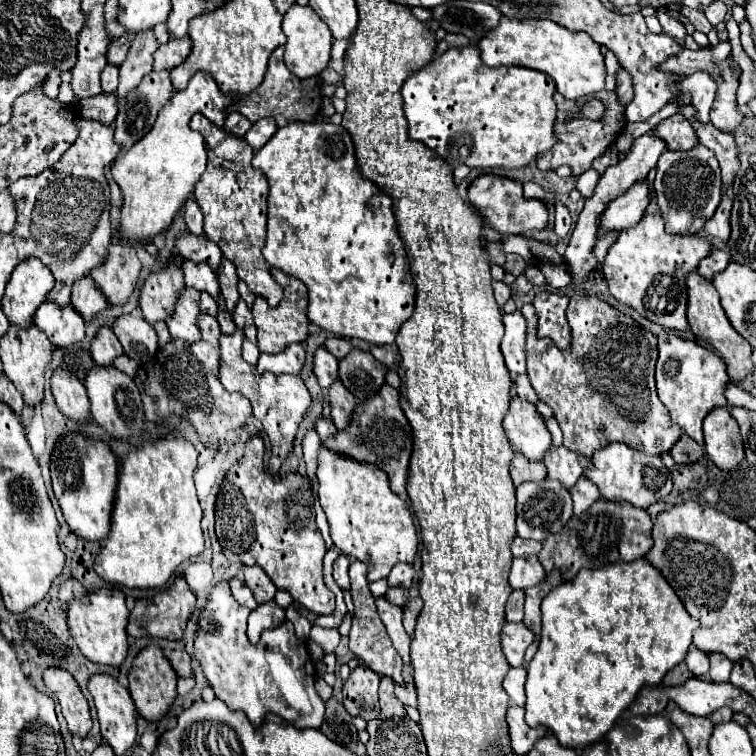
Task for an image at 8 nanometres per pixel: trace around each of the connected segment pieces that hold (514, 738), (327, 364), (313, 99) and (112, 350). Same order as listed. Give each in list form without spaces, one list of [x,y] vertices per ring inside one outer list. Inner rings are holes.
[[[509,707],[507,711],[507,723],[509,723],[509,739],[511,739],[511,751],[513,755],[527,755],[531,747],[547,733],[545,727],[529,729],[529,725],[523,719],[523,707]]]
[[[321,345],[315,351],[315,375],[323,389],[329,389],[339,379],[339,361]]]
[[[277,47],[273,51],[273,55],[269,57],[269,67],[265,73],[263,83],[259,85],[259,89],[255,93],[251,93],[251,97],[243,99],[238,103],[232,104],[225,109],[225,115],[233,111],[243,113],[251,123],[257,123],[263,117],[273,117],[277,121],[277,127],[285,127],[289,123],[297,121],[315,121],[317,113],[321,109],[321,85],[317,77],[309,77],[309,79],[299,79],[295,77],[283,63],[283,47]]]
[[[111,327],[99,329],[97,337],[91,343],[91,357],[93,357],[95,365],[109,367],[109,365],[113,365],[115,357],[119,357],[119,355],[123,355],[123,349],[121,349],[121,343],[117,341],[117,337],[113,335]]]

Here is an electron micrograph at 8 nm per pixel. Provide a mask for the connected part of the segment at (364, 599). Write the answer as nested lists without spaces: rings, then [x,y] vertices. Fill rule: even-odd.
[[[353,561],[349,565],[349,577],[351,577],[351,597],[355,605],[355,615],[353,615],[353,627],[349,633],[349,649],[355,653],[355,657],[365,663],[369,669],[373,669],[379,675],[391,677],[395,683],[403,683],[401,669],[403,669],[403,659],[401,655],[393,649],[387,629],[383,621],[379,619],[379,613],[375,609],[373,595],[369,591],[369,581],[367,581],[367,565],[361,561]]]

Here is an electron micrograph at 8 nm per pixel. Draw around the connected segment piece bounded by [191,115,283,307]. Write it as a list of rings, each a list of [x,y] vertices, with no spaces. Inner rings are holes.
[[[193,115],[191,119],[191,129],[199,129],[207,141],[207,169],[199,179],[199,185],[195,187],[195,201],[199,203],[199,207],[203,209],[205,215],[205,235],[209,241],[217,243],[223,257],[229,259],[231,263],[235,263],[239,279],[247,283],[247,287],[255,293],[261,295],[269,301],[271,307],[277,307],[279,301],[283,299],[283,289],[279,287],[279,283],[271,277],[269,267],[265,263],[265,257],[261,253],[261,249],[265,247],[265,225],[267,225],[267,197],[269,197],[269,187],[267,187],[267,179],[261,171],[255,171],[251,167],[251,159],[253,159],[253,149],[245,143],[245,139],[233,137],[229,133],[225,133],[221,127],[209,123],[203,115]]]

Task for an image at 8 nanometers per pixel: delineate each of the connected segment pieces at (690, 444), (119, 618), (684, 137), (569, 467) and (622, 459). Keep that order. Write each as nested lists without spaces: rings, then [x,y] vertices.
[[[683,433],[669,453],[675,459],[675,463],[693,463],[703,457],[703,447],[697,445],[697,441],[691,439],[687,433]]]
[[[99,589],[95,593],[85,595],[83,599],[75,599],[67,611],[69,633],[79,645],[79,651],[93,663],[119,667],[127,657],[127,617],[129,609],[125,607],[125,595],[119,589]]]
[[[681,113],[663,119],[657,127],[653,127],[653,135],[659,137],[661,141],[665,141],[665,145],[673,151],[693,149],[693,145],[697,145],[695,129],[693,129],[691,121]]]
[[[551,445],[551,449],[545,453],[543,463],[547,467],[547,477],[549,479],[557,479],[565,489],[571,489],[579,477],[585,471],[585,457],[569,451],[567,447],[555,447]]]
[[[611,443],[593,453],[591,461],[593,469],[588,469],[585,476],[597,485],[601,495],[609,501],[627,501],[635,507],[647,509],[671,493],[671,473],[659,455],[647,455],[625,443]]]

